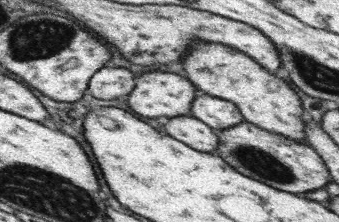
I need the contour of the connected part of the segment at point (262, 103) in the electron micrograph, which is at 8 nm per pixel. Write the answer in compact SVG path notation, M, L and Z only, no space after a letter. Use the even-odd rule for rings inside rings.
M198 41L182 59L182 69L200 91L235 103L244 120L294 141L304 141L306 113L296 91L280 74L264 69L245 53L222 43Z

